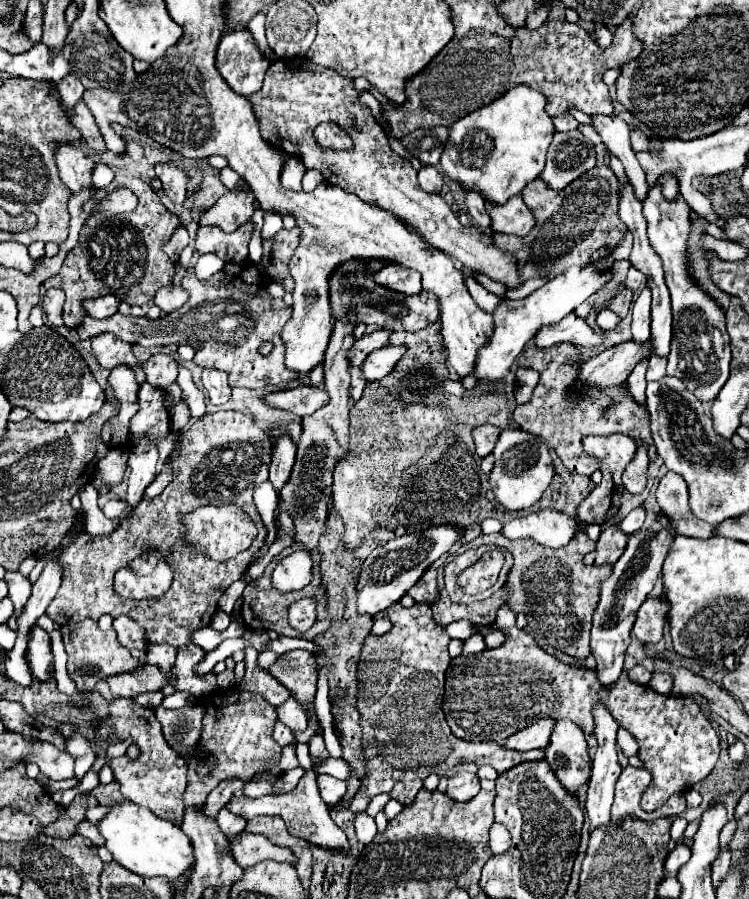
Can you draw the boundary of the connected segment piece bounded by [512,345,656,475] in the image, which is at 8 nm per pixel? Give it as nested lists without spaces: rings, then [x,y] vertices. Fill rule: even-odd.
[[[572,345],[562,347],[562,351],[554,351],[554,359],[532,359],[532,351],[528,351],[528,361],[520,355],[518,365],[520,367],[530,367],[534,371],[540,373],[540,381],[532,393],[532,399],[524,405],[516,405],[512,417],[514,421],[528,433],[540,435],[550,447],[554,447],[556,455],[562,459],[564,467],[572,473],[580,473],[580,475],[592,475],[598,469],[598,461],[586,453],[582,453],[582,437],[584,435],[610,435],[610,433],[626,433],[634,439],[644,439],[648,443],[648,453],[650,453],[650,461],[654,461],[656,457],[656,449],[652,447],[652,439],[650,439],[650,427],[648,427],[648,411],[644,407],[640,407],[626,385],[620,387],[612,387],[612,391],[606,391],[606,395],[598,395],[596,391],[592,391],[594,399],[584,399],[580,403],[572,401],[572,399],[564,399],[568,387],[576,381],[576,371],[578,367],[572,367],[570,363],[576,361],[576,351],[572,349]]]

